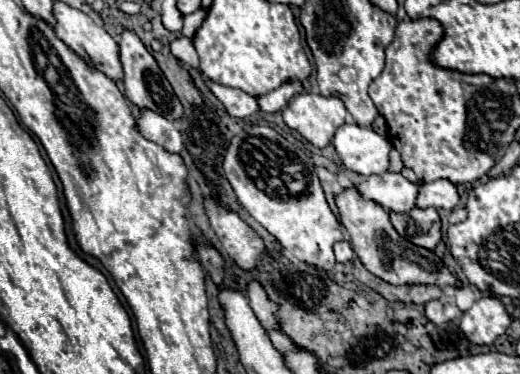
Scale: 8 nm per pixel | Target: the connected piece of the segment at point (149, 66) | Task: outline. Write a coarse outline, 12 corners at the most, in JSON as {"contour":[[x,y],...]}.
{"contour":[[130,30],[120,40],[126,98],[182,118],[180,100]]}

